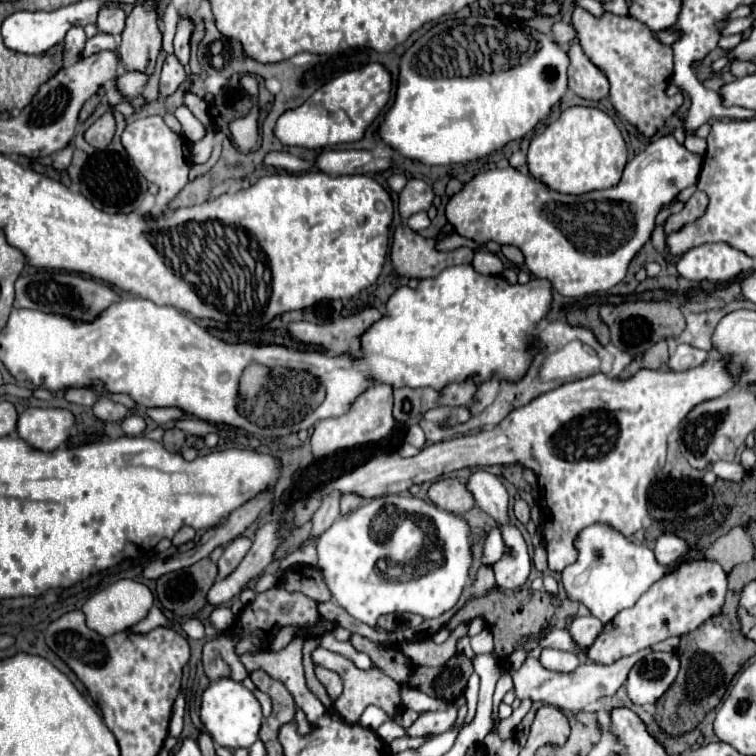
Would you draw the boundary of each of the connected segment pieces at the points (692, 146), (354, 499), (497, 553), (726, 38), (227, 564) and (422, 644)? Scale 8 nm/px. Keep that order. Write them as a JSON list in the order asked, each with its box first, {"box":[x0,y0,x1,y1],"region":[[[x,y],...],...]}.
[{"box":[687,137,707,155],"region":[[[689,137],[687,139],[687,149],[691,151],[691,153],[697,153],[697,155],[705,155],[705,151],[707,151],[707,141],[705,139],[701,139],[701,137]]]},{"box":[341,493,363,513],"region":[[[349,493],[341,499],[341,513],[349,513],[353,511],[355,507],[359,507],[363,503],[363,497],[361,495],[355,495],[355,493]]]},{"box":[483,529,507,565],"region":[[[491,529],[489,531],[489,537],[485,541],[485,547],[483,547],[483,563],[485,565],[493,565],[501,559],[501,555],[507,551],[507,547],[503,545],[501,541],[501,535],[499,535],[499,529]]]},{"box":[717,35,741,53],"region":[[[721,35],[717,47],[723,49],[725,53],[729,53],[731,49],[735,49],[739,45],[739,41],[741,41],[741,35]]]},{"box":[217,537,251,579],"region":[[[237,537],[237,539],[233,539],[233,541],[225,547],[221,559],[217,561],[219,579],[225,579],[227,575],[231,575],[231,573],[235,571],[235,567],[241,563],[241,559],[247,555],[249,549],[251,549],[251,539],[247,539],[247,537]]]},{"box":[401,625,467,665],"region":[[[459,625],[451,637],[437,645],[433,643],[429,637],[427,639],[421,639],[421,641],[407,641],[407,643],[401,643],[401,651],[405,653],[405,657],[413,663],[413,665],[445,665],[457,651],[455,651],[455,645],[457,645],[457,639],[467,635],[467,625]]]}]

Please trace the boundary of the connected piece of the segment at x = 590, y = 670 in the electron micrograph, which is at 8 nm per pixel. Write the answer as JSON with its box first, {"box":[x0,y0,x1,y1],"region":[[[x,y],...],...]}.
{"box":[513,649,651,711],"region":[[[643,649],[635,655],[623,657],[613,665],[601,665],[601,663],[593,663],[593,661],[585,661],[581,663],[575,671],[571,673],[555,673],[545,669],[539,659],[527,659],[523,663],[523,667],[513,675],[513,689],[515,689],[515,697],[517,699],[531,699],[531,701],[543,701],[547,705],[559,707],[559,709],[567,709],[567,711],[579,711],[585,705],[597,701],[603,695],[615,695],[617,689],[627,681],[627,675],[631,671],[631,667],[641,661],[645,655],[649,655],[651,649]]]}

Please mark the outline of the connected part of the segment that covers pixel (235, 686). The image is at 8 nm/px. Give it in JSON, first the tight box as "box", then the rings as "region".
{"box":[199,677,263,749],"region":[[[221,677],[217,681],[211,681],[211,685],[203,691],[201,699],[201,711],[199,711],[201,723],[205,725],[207,733],[213,737],[217,745],[237,749],[237,747],[251,747],[257,741],[257,733],[263,721],[261,707],[255,699],[255,695],[243,685],[233,681],[231,677]]]}

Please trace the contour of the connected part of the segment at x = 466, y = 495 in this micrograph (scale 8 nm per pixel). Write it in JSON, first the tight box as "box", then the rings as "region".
{"box":[429,479,475,515],"region":[[[439,479],[429,487],[429,499],[451,513],[465,515],[475,507],[475,499],[465,483],[457,479]]]}

